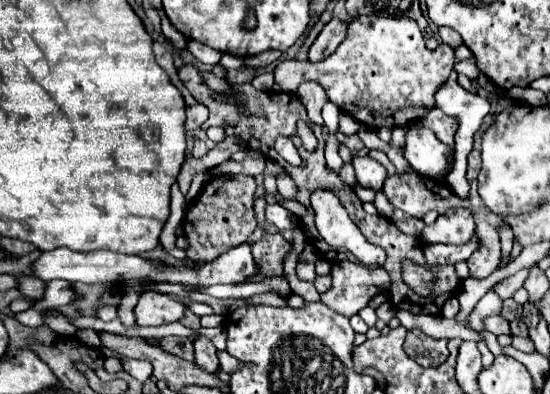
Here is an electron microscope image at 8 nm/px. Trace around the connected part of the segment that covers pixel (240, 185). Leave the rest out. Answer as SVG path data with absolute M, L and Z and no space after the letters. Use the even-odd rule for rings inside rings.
M211 176L201 190L197 202L193 202L183 220L183 234L189 242L187 258L193 262L209 262L225 254L229 248L243 244L253 234L257 220L253 210L253 192L257 184L249 176ZM187 222L191 228L187 228Z

